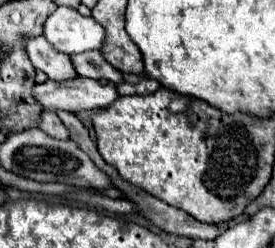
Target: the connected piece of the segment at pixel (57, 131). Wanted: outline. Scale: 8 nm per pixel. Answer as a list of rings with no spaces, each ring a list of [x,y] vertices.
[[[47,110],[45,114],[41,114],[41,124],[39,124],[39,128],[41,128],[45,134],[53,136],[53,138],[59,138],[59,140],[69,138],[67,128],[59,122],[59,116],[57,116],[55,112],[49,112],[49,110]]]

